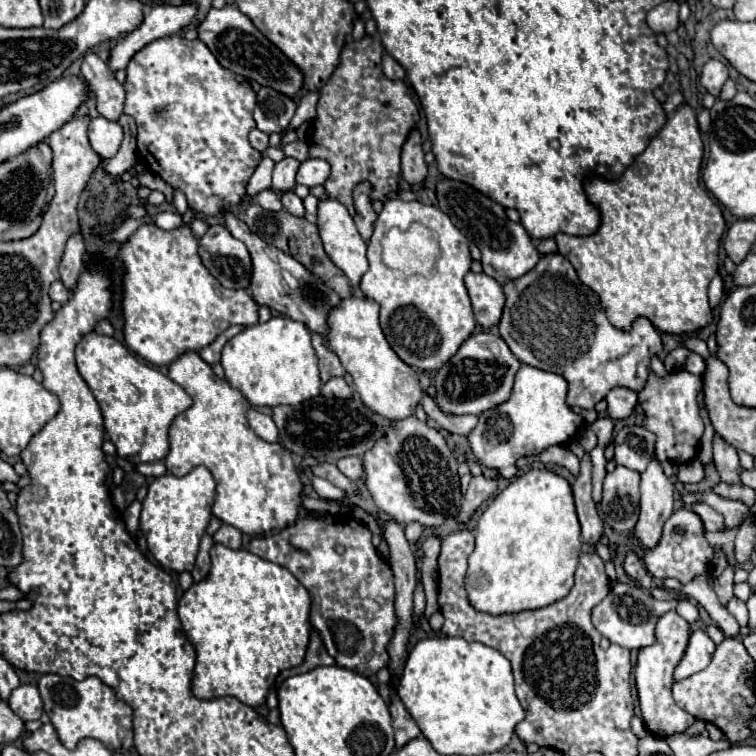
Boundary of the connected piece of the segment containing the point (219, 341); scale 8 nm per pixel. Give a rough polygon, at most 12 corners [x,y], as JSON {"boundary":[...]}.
{"boundary":[[230,326],[210,346],[200,358],[210,366],[218,364],[224,344],[248,326]]}

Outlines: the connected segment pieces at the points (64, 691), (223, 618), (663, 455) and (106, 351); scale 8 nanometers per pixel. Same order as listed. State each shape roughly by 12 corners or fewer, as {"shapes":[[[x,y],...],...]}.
{"shapes":[[[46,674],[44,710],[70,750],[134,748],[132,708],[100,678]],[[222,544],[178,602],[194,696],[262,706],[300,666],[310,596]],[[650,372],[638,400],[656,458],[696,458],[702,378]],[[90,332],[76,366],[118,456],[168,456],[192,406],[116,338]]]}

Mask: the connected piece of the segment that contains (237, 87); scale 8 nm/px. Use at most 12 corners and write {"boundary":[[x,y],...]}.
{"boundary":[[200,40],[132,56],[138,160],[190,210],[246,198],[256,92]]}

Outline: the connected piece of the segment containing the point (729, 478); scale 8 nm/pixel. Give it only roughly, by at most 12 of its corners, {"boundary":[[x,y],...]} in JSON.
{"boundary":[[714,436],[714,466],[724,484],[740,482],[738,452]]}

